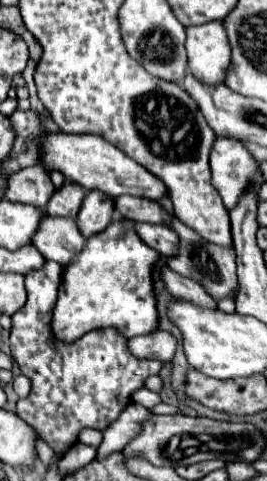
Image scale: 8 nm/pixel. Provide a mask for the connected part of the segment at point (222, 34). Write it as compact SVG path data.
M211 21L197 27L187 27L185 41L189 71L205 85L225 83L231 65L231 45L223 21Z

